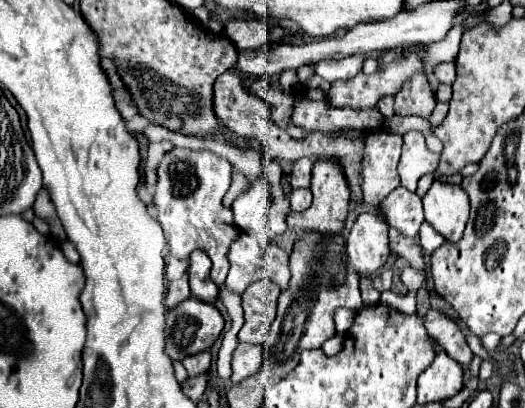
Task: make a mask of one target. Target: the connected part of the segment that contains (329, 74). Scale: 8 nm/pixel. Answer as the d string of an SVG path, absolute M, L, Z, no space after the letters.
M370 53L368 55L352 55L352 57L346 57L344 61L318 61L312 65L314 73L324 77L326 81L338 81L338 79L350 79L354 77L358 71L360 71L360 65L362 65L362 59L364 57L372 57Z

